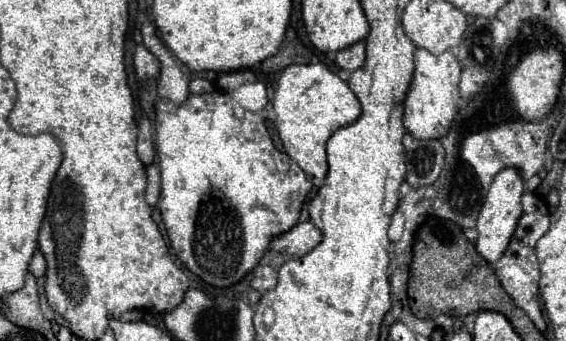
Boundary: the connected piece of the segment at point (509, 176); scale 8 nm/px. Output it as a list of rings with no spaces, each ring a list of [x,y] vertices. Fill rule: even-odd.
[[[507,167],[503,169],[491,183],[491,189],[485,197],[485,203],[479,211],[479,217],[477,217],[477,253],[481,257],[485,257],[487,263],[495,263],[507,249],[509,241],[511,241],[511,235],[519,223],[519,217],[523,213],[521,209],[521,197],[523,197],[523,179],[519,175],[519,171],[515,167]]]

